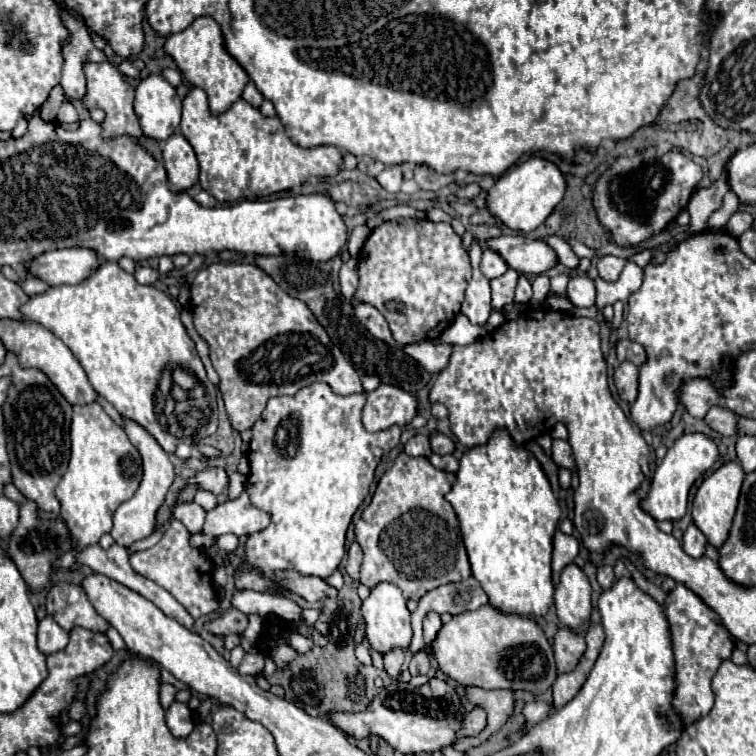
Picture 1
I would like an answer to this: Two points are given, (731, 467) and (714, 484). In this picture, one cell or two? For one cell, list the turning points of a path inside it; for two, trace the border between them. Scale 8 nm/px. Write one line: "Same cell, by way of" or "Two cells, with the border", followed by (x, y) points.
Same cell, by way of (723, 480), (716, 487)

